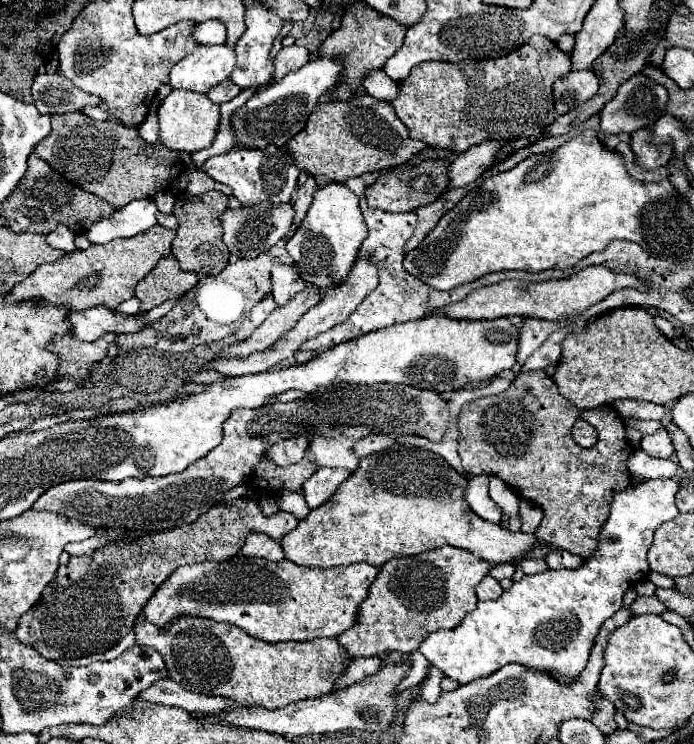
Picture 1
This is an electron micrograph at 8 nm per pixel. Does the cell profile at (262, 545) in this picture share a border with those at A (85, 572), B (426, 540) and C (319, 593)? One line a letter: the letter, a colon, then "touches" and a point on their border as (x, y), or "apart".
A: touches (258, 532)
B: touches (282, 549)
C: touches (261, 557)

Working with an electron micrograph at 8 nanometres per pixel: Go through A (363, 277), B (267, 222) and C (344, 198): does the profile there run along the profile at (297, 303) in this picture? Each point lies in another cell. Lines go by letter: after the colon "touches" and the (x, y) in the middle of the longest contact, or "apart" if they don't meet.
A: touches (275, 341)
B: apart
C: touches (316, 288)

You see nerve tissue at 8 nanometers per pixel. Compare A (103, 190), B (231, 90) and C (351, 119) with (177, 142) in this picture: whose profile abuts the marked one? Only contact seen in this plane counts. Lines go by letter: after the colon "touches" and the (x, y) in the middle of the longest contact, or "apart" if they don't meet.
A: touches (170, 148)
B: touches (212, 100)
C: apart

